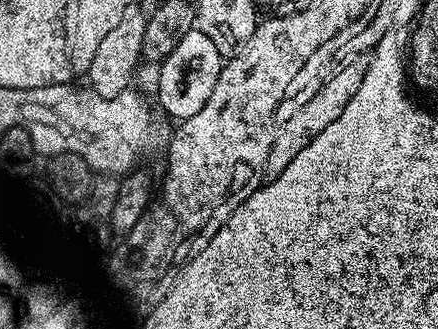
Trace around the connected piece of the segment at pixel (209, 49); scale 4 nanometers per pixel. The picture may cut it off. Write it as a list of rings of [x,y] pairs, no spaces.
[[[198,28],[181,37],[177,48],[174,48],[158,67],[159,102],[164,110],[162,113],[168,119],[171,117],[175,118],[174,120],[182,120],[201,112],[205,100],[209,100],[210,94],[213,93],[213,84],[217,84],[217,76],[221,76],[224,61],[223,55],[217,52],[217,44],[213,44],[213,40],[209,40],[209,36],[205,36],[205,32]]]

